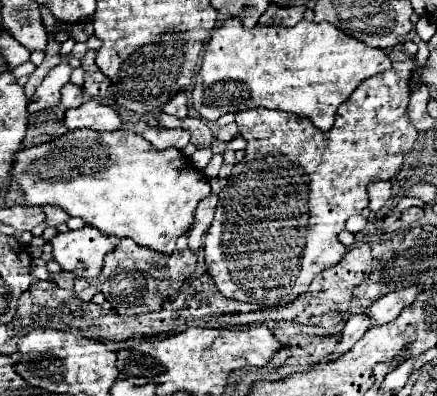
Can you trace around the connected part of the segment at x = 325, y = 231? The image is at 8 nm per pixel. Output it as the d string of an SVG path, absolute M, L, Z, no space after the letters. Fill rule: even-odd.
M392 50L388 52L388 58L392 62L392 66L368 80L364 80L348 98L348 102L340 104L338 114L336 114L336 122L328 132L316 130L316 126L312 126L310 118L296 118L296 114L288 114L282 110L246 110L236 114L236 124L238 130L242 134L242 138L248 142L246 146L246 156L242 162L234 164L232 174L228 176L228 184L222 188L222 192L218 194L218 206L216 206L216 216L212 226L208 228L208 234L204 236L204 260L208 266L208 274L214 278L216 288L226 296L226 298L234 298L234 300L242 300L242 302L254 302L254 304L288 304L290 300L294 300L298 294L306 292L312 278L316 274L320 274L322 270L334 266L340 262L340 258L346 252L346 246L338 240L338 234L344 230L344 224L350 216L354 214L362 214L362 210L368 206L368 192L366 186L372 180L390 180L402 166L404 156L412 150L416 138L418 138L418 130L414 128L414 124L410 122L410 118L406 116L406 106L410 100L410 78L416 70L416 62L400 50Z

